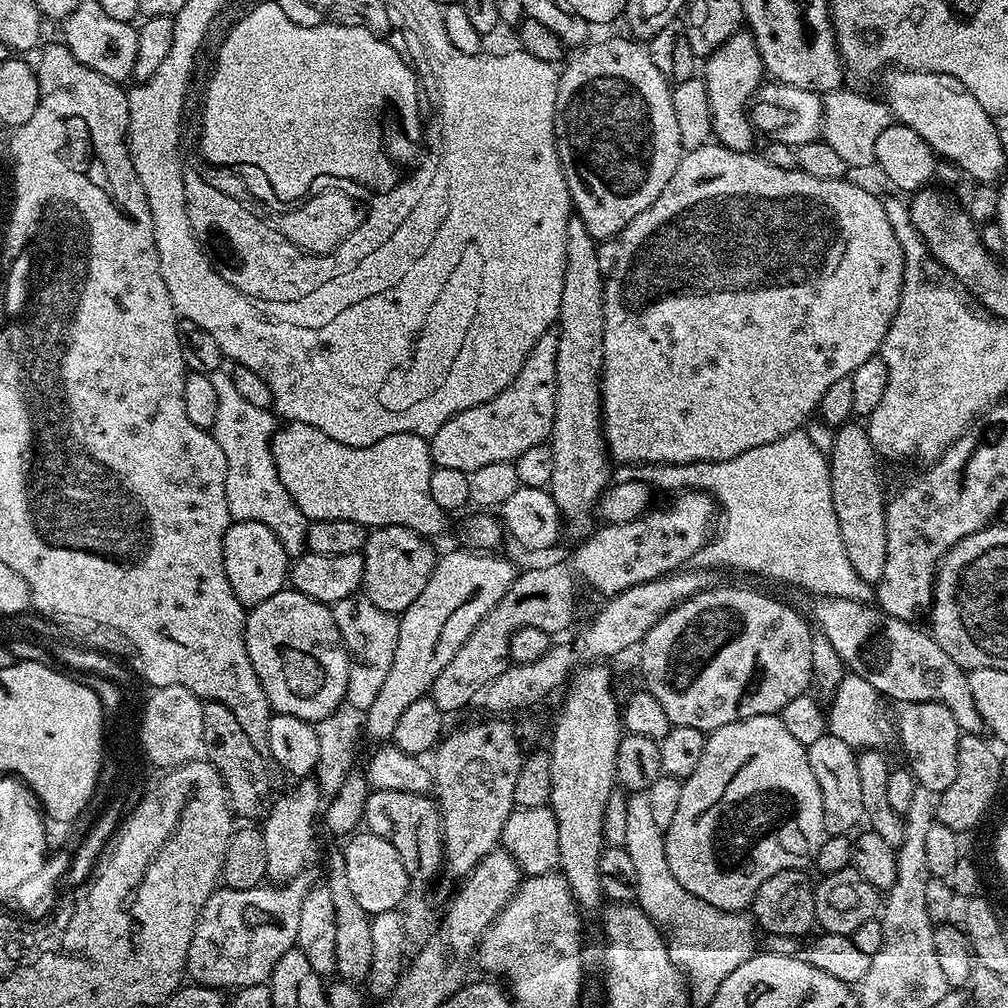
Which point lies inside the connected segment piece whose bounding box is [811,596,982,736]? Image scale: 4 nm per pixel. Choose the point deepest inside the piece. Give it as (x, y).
(901, 661)

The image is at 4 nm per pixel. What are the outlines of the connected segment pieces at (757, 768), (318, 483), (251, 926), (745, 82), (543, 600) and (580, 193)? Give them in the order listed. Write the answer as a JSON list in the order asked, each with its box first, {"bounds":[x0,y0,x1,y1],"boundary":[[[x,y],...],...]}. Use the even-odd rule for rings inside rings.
[{"bounds":[664,715,826,913],"boundary":[[[779,715],[730,722],[707,737],[698,767],[682,781],[682,799],[664,833],[666,862],[670,862],[674,878],[702,902],[743,913],[766,878],[791,868],[807,869],[815,861],[826,838],[822,790],[818,790],[814,770],[810,770],[807,747],[787,732]]]},{"bounds":[272,422,449,538],"boundary":[[[288,422],[277,427],[272,435],[272,453],[286,494],[294,498],[298,510],[302,510],[309,521],[346,518],[369,530],[402,526],[429,538],[436,538],[448,524],[449,517],[434,503],[430,494],[430,474],[434,465],[429,441],[423,436],[390,434],[390,438],[382,438],[365,448],[355,448],[334,442],[334,438],[322,434],[322,430],[314,430],[314,426]]]},{"bounds":[185,884,279,990],"boundary":[[[263,884],[250,890],[234,890],[227,886],[217,887],[199,912],[195,930],[192,932],[190,950],[187,952],[185,973],[201,987],[236,990],[269,981],[275,964],[264,964],[264,892],[276,892],[279,885]]]},{"bounds":[702,30,765,152],"boundary":[[[747,30],[733,34],[703,61],[702,79],[706,86],[706,94],[710,98],[712,135],[722,147],[735,152],[753,151],[752,143],[758,136],[750,119],[750,101],[760,89],[765,76],[764,63],[760,61],[758,46],[752,33]]]},{"bounds":[431,564,576,714],"boundary":[[[552,564],[549,568],[528,568],[517,575],[516,580],[498,598],[498,606],[474,626],[470,638],[462,642],[458,654],[450,658],[446,670],[434,678],[431,690],[432,701],[438,710],[445,714],[460,712],[467,704],[471,705],[476,696],[498,674],[508,669],[510,663],[510,638],[518,630],[526,626],[540,628],[549,634],[560,632],[572,624],[576,616],[576,584],[572,581],[572,572],[560,564]]]},{"bounds":[554,36,685,242],"boundary":[[[612,36],[609,40],[598,41],[597,44],[589,42],[577,51],[580,53],[572,61],[569,59],[563,65],[565,68],[562,68],[560,72],[558,102],[554,114],[554,134],[558,146],[558,158],[562,162],[562,170],[566,178],[568,193],[572,199],[574,215],[584,223],[586,230],[590,230],[590,234],[598,242],[619,237],[631,220],[638,218],[638,214],[642,214],[642,210],[646,210],[652,205],[654,198],[658,198],[658,194],[662,194],[662,190],[666,190],[666,182],[670,182],[670,178],[674,178],[674,170],[678,170],[680,157],[685,153],[682,142],[678,138],[678,121],[674,118],[672,88],[668,80],[662,78],[662,74],[658,74],[658,66],[654,66],[654,62],[650,62],[647,47],[639,39],[627,39],[623,40],[620,36]]]}]

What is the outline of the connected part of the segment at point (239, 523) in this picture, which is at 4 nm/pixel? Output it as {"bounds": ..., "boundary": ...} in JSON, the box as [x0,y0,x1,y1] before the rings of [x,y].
{"bounds":[224,520,290,610],"boundary":[[[237,520],[228,525],[224,535],[224,565],[234,598],[248,610],[285,591],[290,580],[290,553],[284,549],[274,530],[262,526],[257,520]]]}

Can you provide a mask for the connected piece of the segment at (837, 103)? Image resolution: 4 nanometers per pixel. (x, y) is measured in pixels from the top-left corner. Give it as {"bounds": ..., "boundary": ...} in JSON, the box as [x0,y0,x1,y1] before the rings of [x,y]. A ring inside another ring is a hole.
{"bounds":[822,88,894,168],"boundary":[[[839,88],[823,95],[822,138],[832,146],[850,168],[871,167],[875,163],[874,147],[894,117],[888,105],[879,99],[872,100],[858,92]]]}

